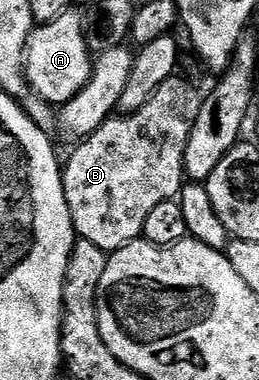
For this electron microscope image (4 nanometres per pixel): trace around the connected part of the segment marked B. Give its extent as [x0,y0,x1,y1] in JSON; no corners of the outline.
[64,78,204,253]

